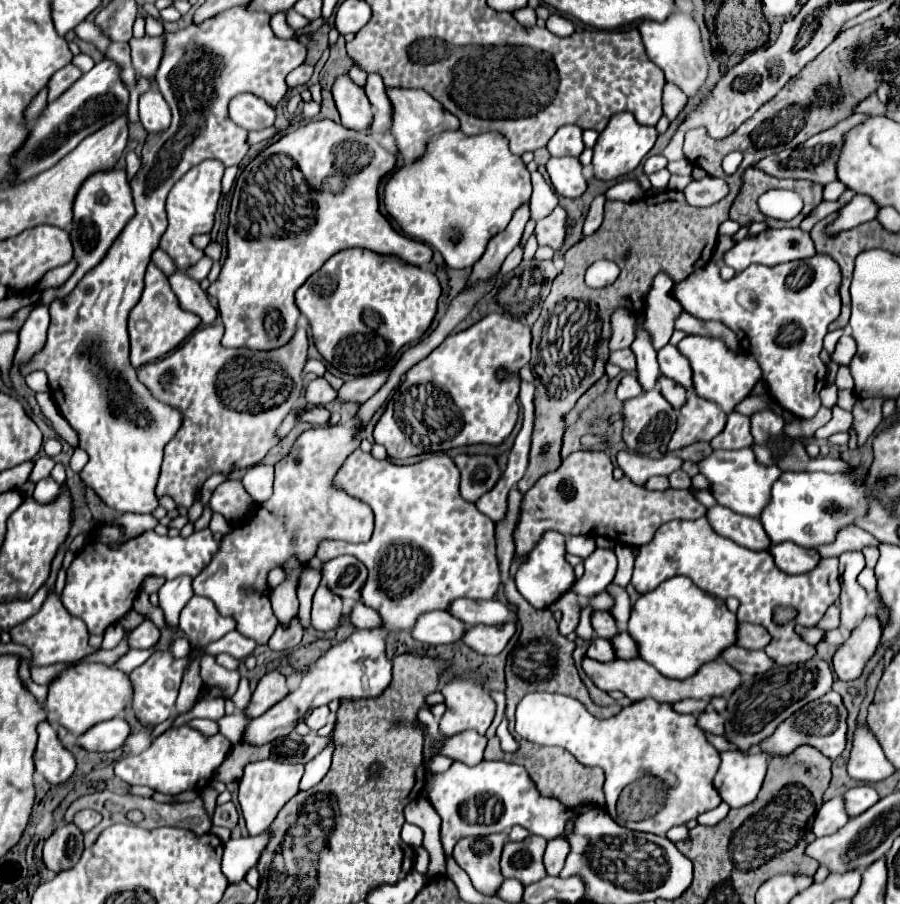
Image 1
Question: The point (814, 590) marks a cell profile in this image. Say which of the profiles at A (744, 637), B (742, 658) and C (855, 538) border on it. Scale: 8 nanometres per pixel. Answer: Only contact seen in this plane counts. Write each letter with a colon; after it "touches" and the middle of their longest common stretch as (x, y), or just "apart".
A: touches (763, 627)
B: touches (770, 657)
C: touches (830, 556)

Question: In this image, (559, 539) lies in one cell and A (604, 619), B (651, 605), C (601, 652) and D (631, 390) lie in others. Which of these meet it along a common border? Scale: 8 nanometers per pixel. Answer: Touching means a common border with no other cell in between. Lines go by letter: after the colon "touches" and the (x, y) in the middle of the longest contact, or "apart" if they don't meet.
A: apart
B: apart
C: apart
D: apart

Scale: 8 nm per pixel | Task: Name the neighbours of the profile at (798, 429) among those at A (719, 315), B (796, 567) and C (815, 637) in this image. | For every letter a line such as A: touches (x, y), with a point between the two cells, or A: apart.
A: touches (810, 417)
B: apart
C: apart

